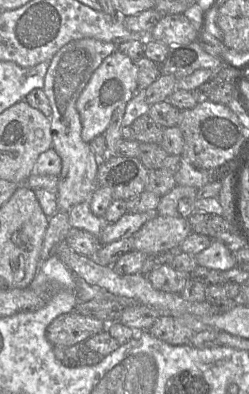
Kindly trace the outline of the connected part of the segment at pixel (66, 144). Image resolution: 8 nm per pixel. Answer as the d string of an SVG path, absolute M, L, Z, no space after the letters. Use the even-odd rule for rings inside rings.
M83 38L64 45L49 63L42 90L51 107L52 148L61 159L56 193L59 210L69 212L75 205L89 201L91 194L98 187L97 170L101 160L92 152L90 145L82 140L82 124L76 102L94 71L106 57L117 51L117 48L118 45L114 43Z

